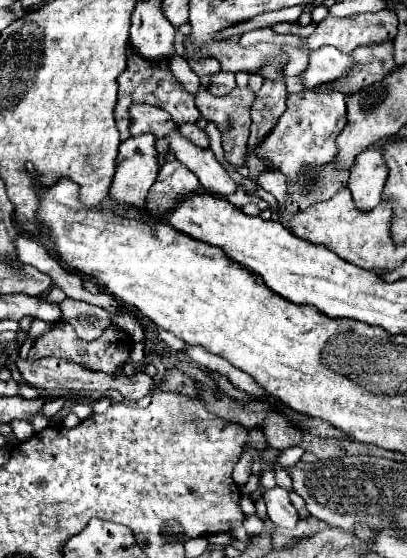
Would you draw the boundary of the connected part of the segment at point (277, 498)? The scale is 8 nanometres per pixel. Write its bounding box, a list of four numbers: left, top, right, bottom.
[263,486,299,530]

